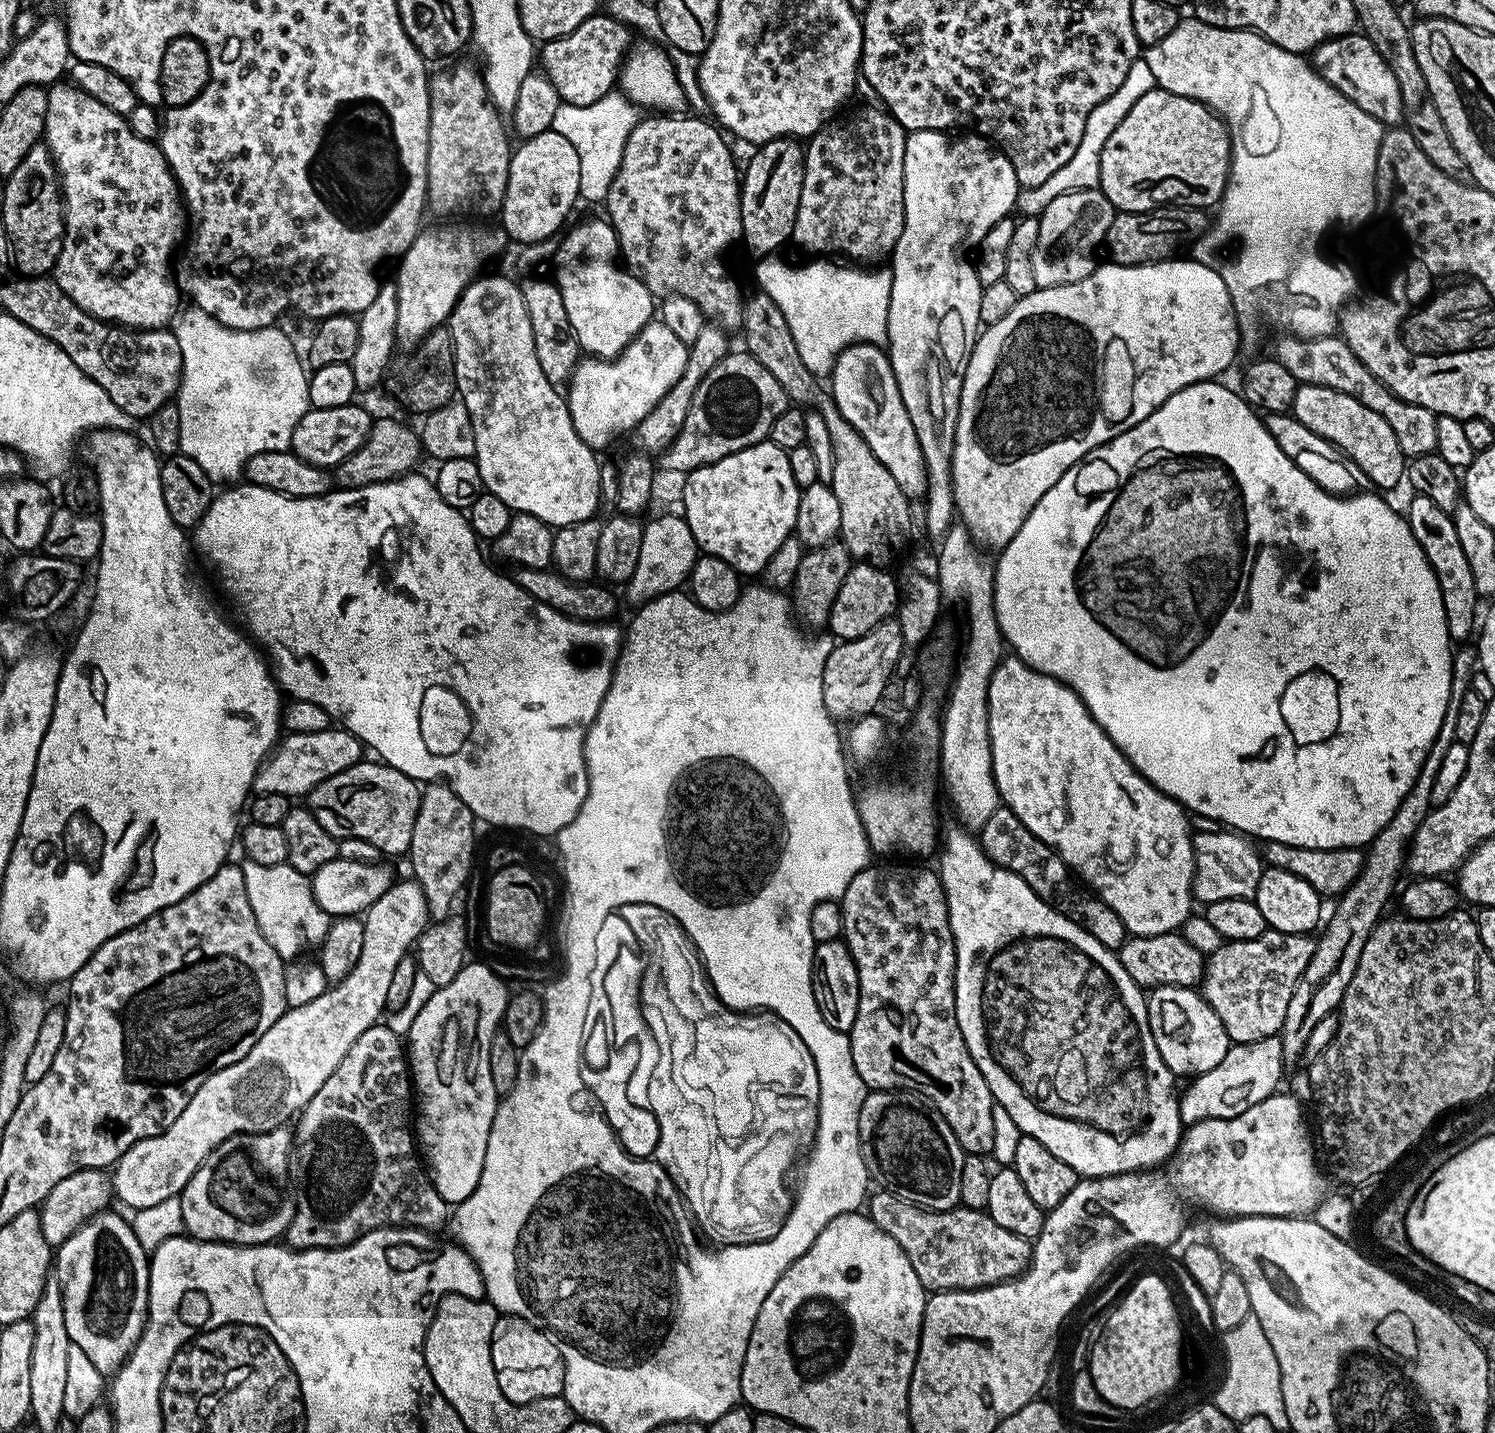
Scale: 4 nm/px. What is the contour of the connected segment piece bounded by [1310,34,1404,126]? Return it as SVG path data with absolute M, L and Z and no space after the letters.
M1363 34L1335 36L1332 40L1322 42L1310 56L1310 63L1316 73L1330 86L1334 86L1350 102L1362 106L1366 114L1370 114L1385 126L1396 126L1404 119L1402 110L1402 94L1398 91L1398 82L1394 79L1394 70L1386 66L1382 54L1374 50L1374 42Z

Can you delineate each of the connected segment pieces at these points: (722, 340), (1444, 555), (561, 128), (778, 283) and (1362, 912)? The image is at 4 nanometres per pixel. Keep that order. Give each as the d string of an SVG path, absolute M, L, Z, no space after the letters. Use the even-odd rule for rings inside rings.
M706 324L702 333L698 334L694 342L689 345L686 369L683 371L682 378L670 388L666 397L658 402L654 410L642 420L636 429L636 435L642 444L640 446L645 451L662 452L672 444L674 438L681 432L682 423L685 422L686 415L689 414L694 391L701 385L702 379L706 378L706 374L730 351L726 336L727 333L719 325Z
M1419 494L1411 497L1408 504L1406 519L1414 538L1418 538L1418 546L1426 554L1434 574L1438 578L1438 590L1442 590L1442 606L1446 606L1446 626L1452 635L1453 641L1464 642L1478 624L1478 612L1476 616L1476 602L1478 595L1474 586L1474 577L1470 572L1470 565L1466 560L1465 551L1458 542L1453 517L1442 506L1430 502L1430 498Z
M619 90L608 92L602 98L598 98L598 102L590 102L590 106L574 106L563 102L558 106L558 110L554 113L551 131L562 134L562 138L567 138L570 146L574 146L574 151L578 153L578 186L581 201L589 200L592 204L598 203L599 200L600 203L607 201L608 191L620 169L626 144L638 122L636 110L638 110L637 105Z
M773 254L769 256L759 257L756 263L756 280L759 291L764 292L774 302L774 306L778 306L778 310L782 310L782 318L786 318L786 326L790 326L790 335L794 338L794 346L798 346L798 358L802 358L802 362L806 366L806 370L810 370L813 376L817 378L827 377L831 373L832 367L836 365L838 354L842 354L842 350L846 350L852 344L879 344L887 345L888 342L888 319L890 318L890 286L892 285L892 270L888 266L849 266L844 262L816 262L820 264L783 264L779 260L780 256Z
M1460 646L1455 649L1452 658L1452 697L1446 710L1446 718L1442 718L1442 730L1438 730L1438 738L1434 738L1434 742L1430 746L1430 754L1426 754L1426 762L1422 762L1422 770L1418 770L1418 778L1414 778L1414 786L1410 786L1410 791L1406 793L1406 798L1402 798L1402 802L1398 805L1398 810L1394 810L1394 818L1390 818L1390 822L1386 822L1383 830L1374 837L1371 844L1367 845L1360 877L1344 891L1343 896L1335 901L1336 909L1333 910L1332 917L1328 920L1328 925L1326 925L1327 920L1323 925L1323 928L1325 927L1324 933L1322 933L1323 928L1319 933L1314 958L1310 958L1310 966L1306 966L1298 986L1294 986L1294 995L1290 997L1290 1006L1286 1006L1286 1022L1280 1027L1278 1033L1282 1042L1282 1050L1284 1051L1285 1065L1292 1066L1296 1059L1298 1061L1301 1059L1306 1042L1310 1039L1310 1033L1314 1031L1314 1026L1318 1026L1318 1022L1322 1022L1322 1018L1333 1015L1339 1009L1342 998L1346 994L1346 986L1350 986L1350 978L1354 978L1354 970L1358 970L1358 958L1362 958L1362 946L1366 946L1366 938L1370 938L1370 934L1380 923L1385 915L1384 907L1387 906L1388 899L1394 896L1397 891L1398 883L1396 884L1396 879L1399 878L1400 871L1402 873L1405 871L1406 853L1414 834L1420 829L1422 822L1434 807L1432 802L1434 778L1438 778L1438 770L1442 766L1442 757L1449 752L1452 744L1457 743L1454 726L1458 722L1458 706L1460 705L1460 700L1470 690L1471 684L1468 683L1472 680L1472 668L1474 672L1478 664L1477 653L1471 647L1470 649L1464 647L1468 646Z

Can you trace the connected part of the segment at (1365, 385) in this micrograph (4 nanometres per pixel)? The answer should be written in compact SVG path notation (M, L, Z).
M1280 334L1276 340L1274 359L1282 362L1290 374L1300 384L1326 386L1330 390L1338 390L1342 394L1350 394L1350 398L1358 398L1362 406L1370 406L1374 414L1382 414L1390 430L1394 430L1394 438L1398 438L1398 446L1405 458L1421 456L1435 452L1438 442L1437 413L1426 410L1426 406L1418 406L1406 402L1394 395L1350 350L1350 346L1339 335L1314 336L1305 338L1291 334Z

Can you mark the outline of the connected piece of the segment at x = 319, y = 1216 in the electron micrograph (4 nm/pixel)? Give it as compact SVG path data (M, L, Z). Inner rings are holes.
M377 1022L373 1028L366 1030L366 1034L362 1034L362 1038L358 1038L358 1042L354 1042L354 1046L350 1046L346 1058L342 1058L342 1062L338 1062L338 1070L334 1070L334 1074L330 1074L330 1078L326 1078L326 1082L322 1082L322 1090L318 1090L318 1094L314 1094L314 1098L310 1098L304 1111L299 1113L294 1124L292 1153L288 1159L288 1178L293 1185L300 1184L300 1189L297 1192L295 1189L294 1192L296 1213L292 1215L292 1221L286 1233L286 1243L289 1248L299 1248L300 1250L341 1248L347 1244L353 1244L358 1238L379 1228L423 1228L426 1232L435 1233L436 1228L449 1223L450 1206L444 1201L442 1194L438 1194L438 1190L434 1190L431 1180L428 1179L425 1165L418 1155L417 1141L414 1139L414 1089L406 1059L406 1048L401 1037L399 1040L395 1030L387 1028L384 1022Z

